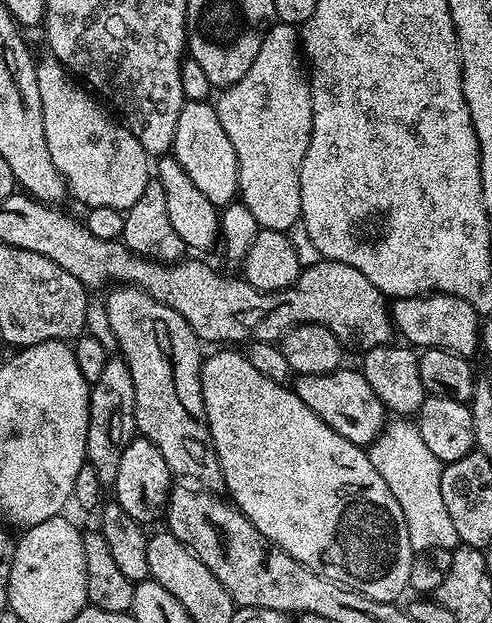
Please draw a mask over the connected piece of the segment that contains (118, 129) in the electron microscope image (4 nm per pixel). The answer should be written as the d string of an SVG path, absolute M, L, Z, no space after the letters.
M42 55L36 64L39 101L43 101L43 133L47 137L47 153L51 153L55 169L65 178L68 194L85 203L86 208L128 211L149 184L150 155L125 124L114 118L54 55Z

